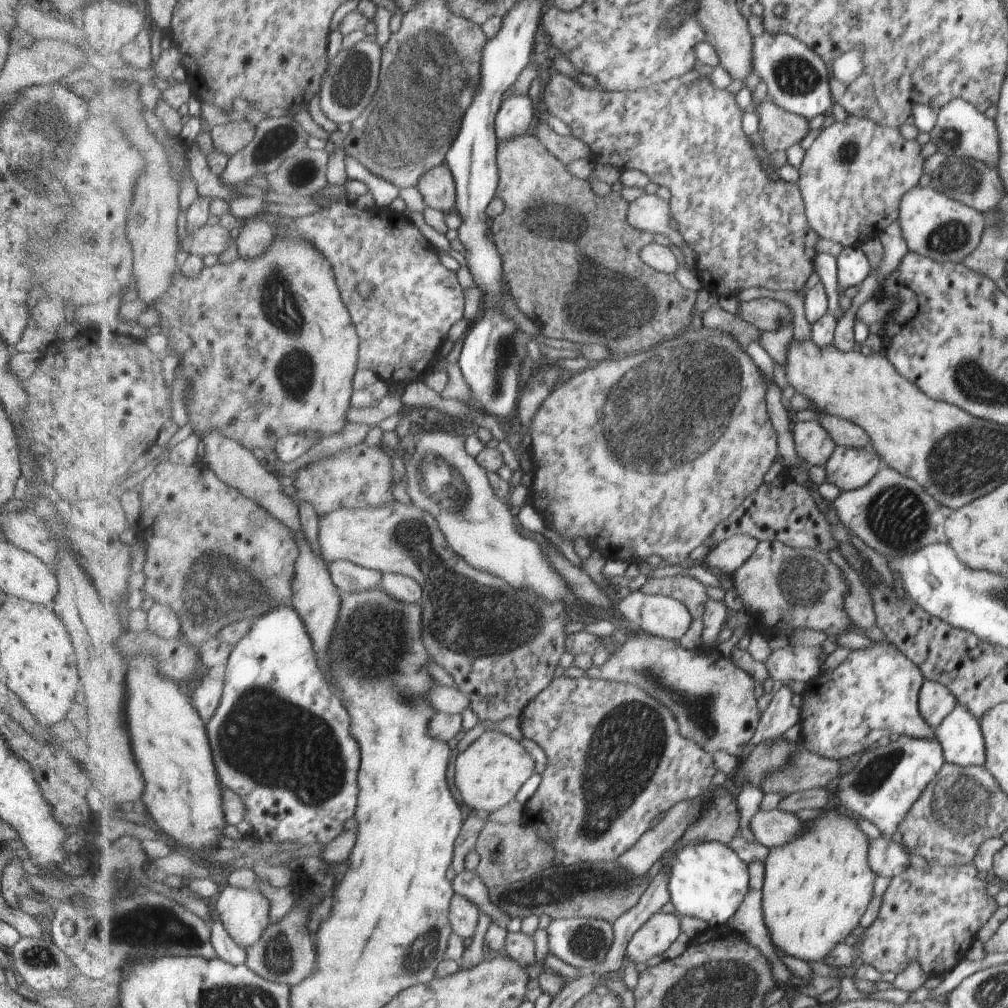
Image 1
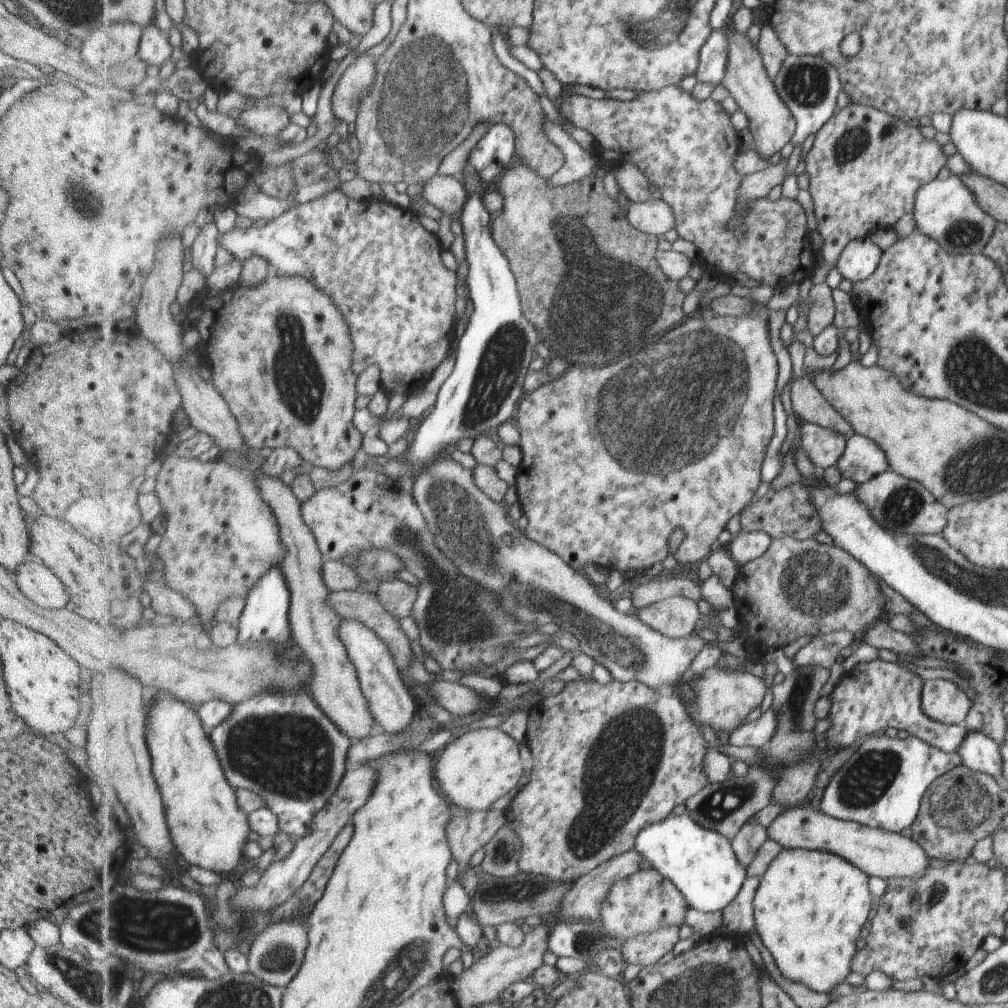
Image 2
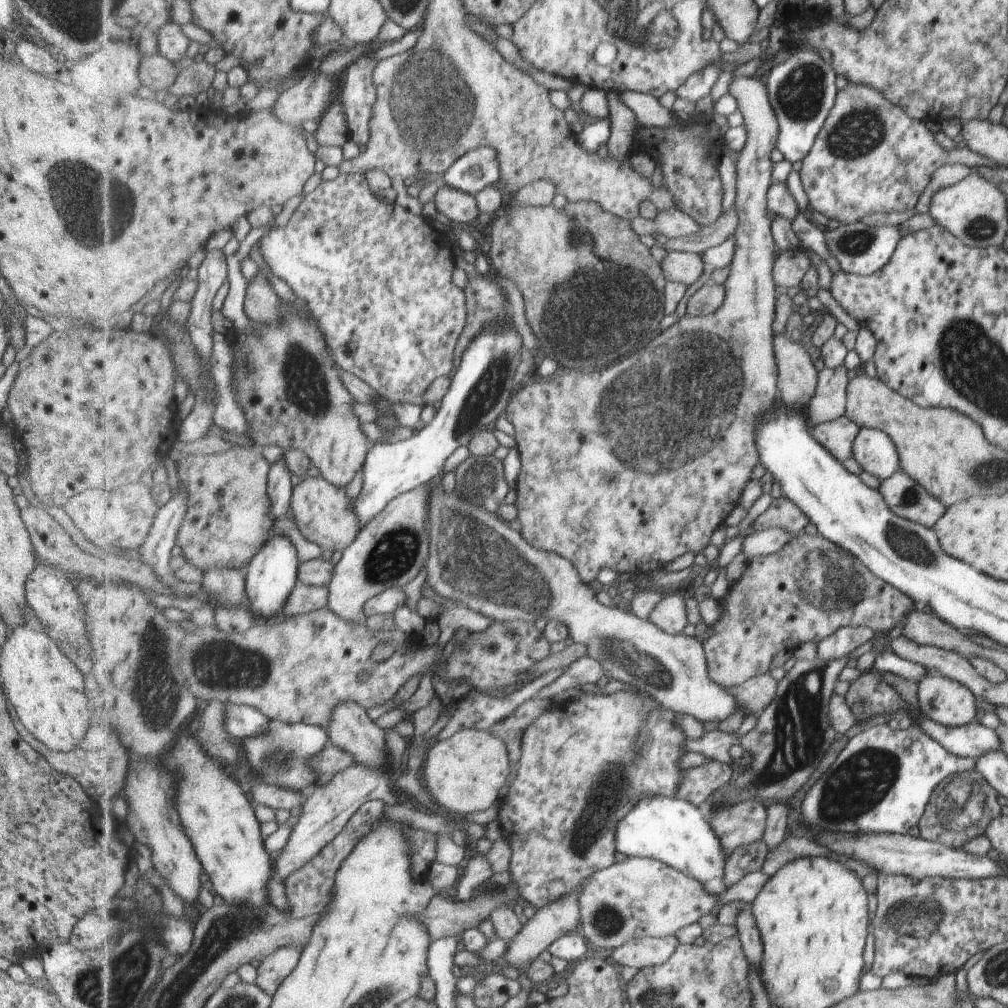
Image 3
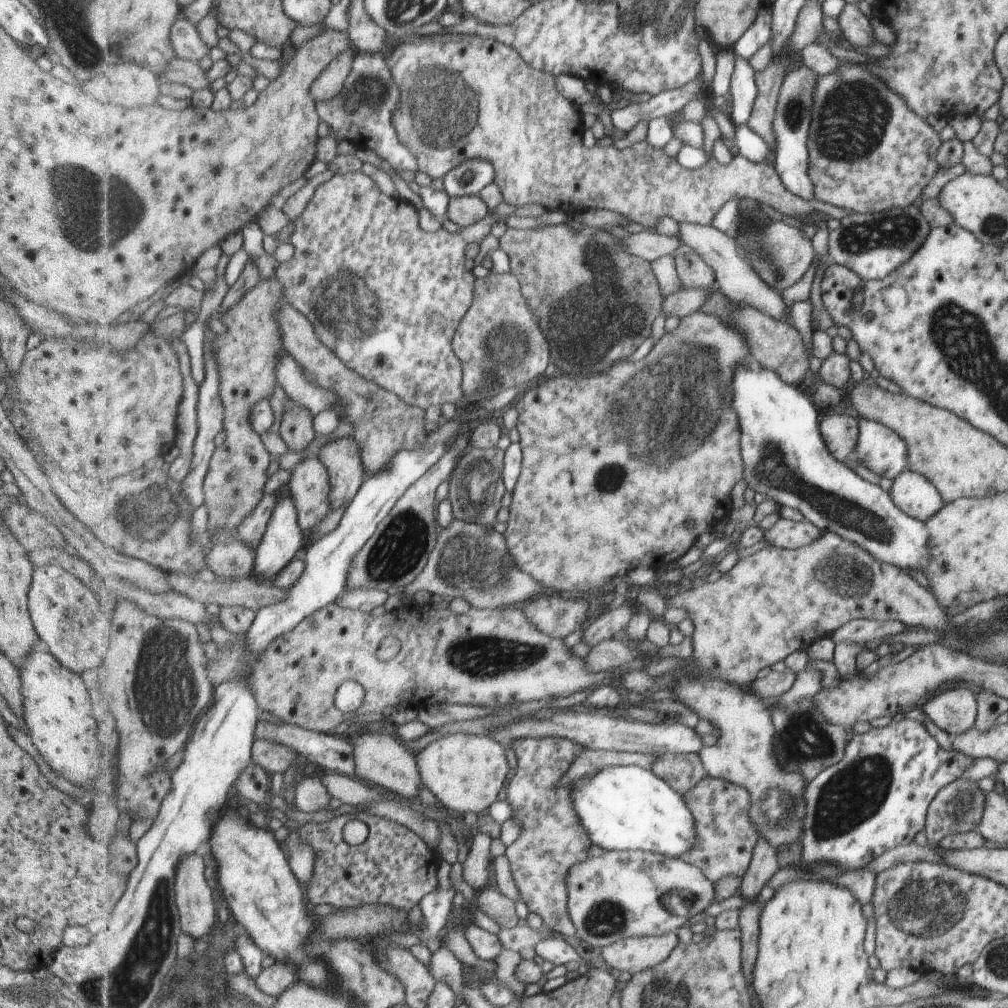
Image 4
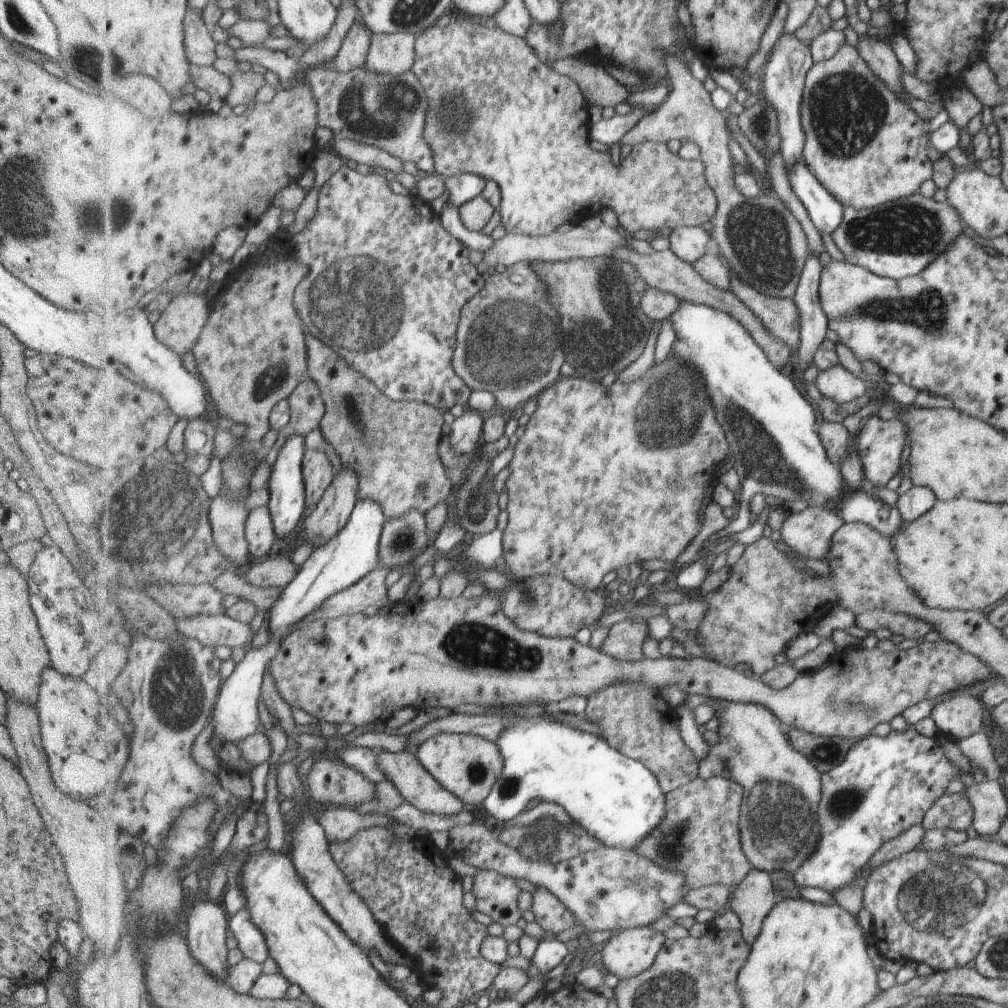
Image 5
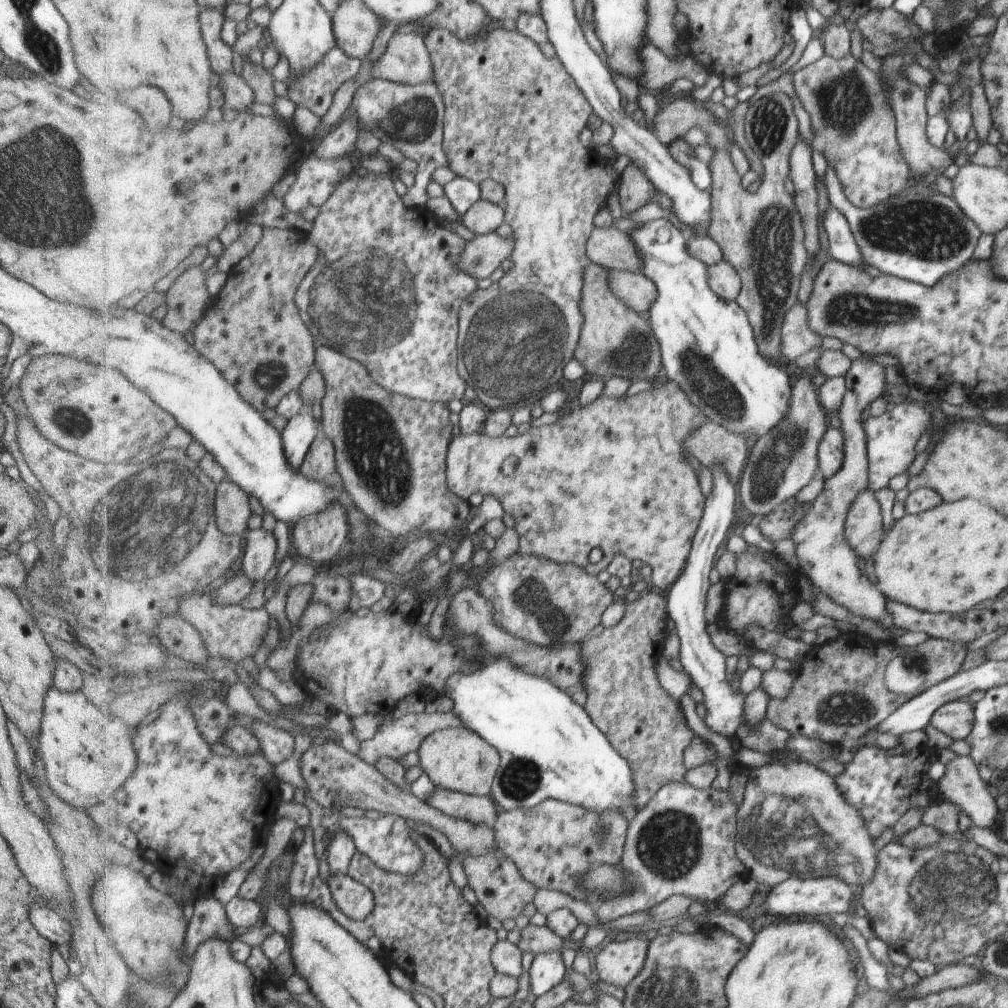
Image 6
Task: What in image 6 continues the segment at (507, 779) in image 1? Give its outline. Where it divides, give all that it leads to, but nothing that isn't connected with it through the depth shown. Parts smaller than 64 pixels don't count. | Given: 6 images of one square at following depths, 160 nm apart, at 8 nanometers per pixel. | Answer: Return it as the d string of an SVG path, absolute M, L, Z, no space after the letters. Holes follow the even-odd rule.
M468 727L445 728L433 732L423 740L419 748L419 766L428 775L435 787L470 795L490 796L496 776L500 771L500 752Z

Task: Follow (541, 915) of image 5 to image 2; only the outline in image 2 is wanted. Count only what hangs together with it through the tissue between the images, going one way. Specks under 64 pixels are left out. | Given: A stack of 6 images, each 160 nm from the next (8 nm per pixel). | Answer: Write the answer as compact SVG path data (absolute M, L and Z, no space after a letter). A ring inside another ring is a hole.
M593 676L581 677L576 681L566 683L560 694L557 694L557 698L551 698L551 700L555 702L555 705L541 710L540 717L537 718L540 726L539 732L528 743L533 760L526 776L529 781L513 798L506 812L508 824L517 831L524 844L524 851L519 863L521 873L545 875L559 882L577 881L597 867L611 861L612 858L619 857L633 849L642 830L647 829L653 823L665 820L675 810L675 806L686 803L688 798L695 797L708 785L708 774L704 767L707 744L705 744L705 738L703 738L699 725L692 719L687 704L679 695L670 690L651 688L641 681L623 682L615 678L613 681L603 684L597 682Z

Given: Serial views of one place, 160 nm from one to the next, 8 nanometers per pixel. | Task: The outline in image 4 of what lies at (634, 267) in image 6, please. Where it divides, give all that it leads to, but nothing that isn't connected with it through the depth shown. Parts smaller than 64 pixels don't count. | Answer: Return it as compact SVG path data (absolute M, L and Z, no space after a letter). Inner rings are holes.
M719 287L710 289L712 296L703 305L701 311L719 315L726 323L739 329L748 339L754 363L775 372L783 382L789 385L803 385L809 357L797 330L783 321L771 318L758 308L733 302L724 296Z

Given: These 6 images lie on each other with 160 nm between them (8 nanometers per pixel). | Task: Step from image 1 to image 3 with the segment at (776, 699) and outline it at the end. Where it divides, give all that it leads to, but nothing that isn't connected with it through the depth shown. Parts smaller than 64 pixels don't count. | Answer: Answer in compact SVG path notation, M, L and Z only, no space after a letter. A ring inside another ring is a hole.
M714 730L712 732L704 733L699 738L687 738L687 752L695 754L703 754L709 760L720 761L723 763L732 763L731 746L739 744L740 738L733 732L720 732Z

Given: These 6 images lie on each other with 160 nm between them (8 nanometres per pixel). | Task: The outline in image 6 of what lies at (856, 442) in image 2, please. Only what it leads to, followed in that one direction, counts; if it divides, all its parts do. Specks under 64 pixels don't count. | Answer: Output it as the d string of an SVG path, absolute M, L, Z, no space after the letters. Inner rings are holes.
M909 399L903 404L887 406L878 416L864 414L863 428L867 436L868 485L866 489L873 492L883 488L889 478L907 471L907 466L913 460L913 444L919 438L917 432L923 432L929 424L927 414L917 408L917 404L909 404Z

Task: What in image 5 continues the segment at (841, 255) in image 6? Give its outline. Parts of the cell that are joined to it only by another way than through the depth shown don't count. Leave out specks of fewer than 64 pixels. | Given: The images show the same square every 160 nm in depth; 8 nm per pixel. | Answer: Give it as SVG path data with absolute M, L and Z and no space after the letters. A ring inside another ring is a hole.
M802 159L789 170L786 179L817 232L833 234L843 221L843 204L825 190L825 186L808 170Z

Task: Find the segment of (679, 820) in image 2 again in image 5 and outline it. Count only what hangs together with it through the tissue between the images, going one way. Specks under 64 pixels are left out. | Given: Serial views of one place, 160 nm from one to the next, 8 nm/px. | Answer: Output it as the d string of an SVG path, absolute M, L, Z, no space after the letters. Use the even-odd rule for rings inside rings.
M543 700L487 707L500 707L497 716L509 722L496 743L504 756L504 774L484 801L487 813L499 824L517 818L535 798L561 805L570 819L585 826L597 846L634 850L661 825L668 796L644 763L627 757L589 730L577 730L552 711L555 705Z

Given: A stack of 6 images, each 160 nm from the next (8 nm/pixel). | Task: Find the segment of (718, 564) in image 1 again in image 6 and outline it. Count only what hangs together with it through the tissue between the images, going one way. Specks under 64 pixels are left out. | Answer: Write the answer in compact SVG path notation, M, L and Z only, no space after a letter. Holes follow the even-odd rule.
M861 352L859 356L850 362L850 368L844 376L844 396L841 406L836 414L840 422L840 432L844 436L844 462L841 470L833 474L833 477L823 481L823 490L811 502L811 506L805 510L803 518L795 524L791 541L795 545L795 556L797 557L798 573L807 578L810 584L825 594L835 604L842 606L848 613L853 616L859 616L873 622L888 623L889 610L888 602L876 587L875 582L871 579L868 569L860 570L857 566L857 554L853 548L849 546L844 535L844 522L847 520L848 511L852 507L852 503L856 501L857 494L866 490L868 485L868 462L867 462L867 436L864 434L863 418L868 405L886 393L888 386L884 380L885 366L881 366L879 362L873 360L874 353Z

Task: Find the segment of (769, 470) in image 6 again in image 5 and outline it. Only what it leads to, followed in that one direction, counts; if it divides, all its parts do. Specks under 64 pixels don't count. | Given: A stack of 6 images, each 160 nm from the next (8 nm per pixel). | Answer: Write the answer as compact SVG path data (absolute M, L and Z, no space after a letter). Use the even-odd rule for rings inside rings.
M793 33L779 35L763 67L765 86L762 96L777 112L777 132L781 138L780 154L785 176L802 159L803 144L805 144L805 134L801 130L800 122L800 103L804 77L812 64L811 54L807 48L803 48L805 45L803 43L803 41L799 42ZM808 252L804 274L800 275L796 295L792 299L799 316L799 348L796 353L802 374L811 366L813 354L827 331L825 314L818 300L818 281L822 268L817 257Z

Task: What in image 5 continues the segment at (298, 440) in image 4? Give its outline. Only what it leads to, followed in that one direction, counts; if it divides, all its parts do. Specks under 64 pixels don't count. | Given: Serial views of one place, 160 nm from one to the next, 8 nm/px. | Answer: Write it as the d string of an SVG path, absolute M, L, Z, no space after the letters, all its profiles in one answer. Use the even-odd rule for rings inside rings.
M307 378L301 382L289 400L292 418L288 432L307 436L311 430L321 428L327 406L315 380Z

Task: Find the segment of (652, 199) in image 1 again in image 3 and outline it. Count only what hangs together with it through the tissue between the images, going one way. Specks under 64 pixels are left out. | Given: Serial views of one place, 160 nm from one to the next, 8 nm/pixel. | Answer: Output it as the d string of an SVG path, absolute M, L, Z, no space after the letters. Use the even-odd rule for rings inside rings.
M680 209L660 210L655 220L640 216L632 220L631 228L640 236L662 234L668 239L689 237L691 234L697 234L699 230L703 230L703 226L699 222Z

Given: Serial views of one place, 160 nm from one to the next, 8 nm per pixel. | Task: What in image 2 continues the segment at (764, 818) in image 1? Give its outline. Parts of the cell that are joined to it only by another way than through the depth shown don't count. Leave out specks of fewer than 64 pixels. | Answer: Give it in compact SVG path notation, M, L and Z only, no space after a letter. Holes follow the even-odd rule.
M809 805L793 806L781 812L767 826L766 838L776 842L783 849L818 850L840 855L870 877L921 877L929 868L928 856L913 839L877 827L834 819L820 810L812 809Z

